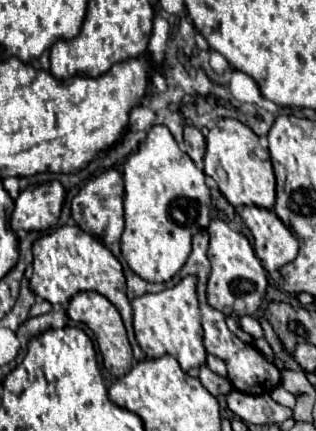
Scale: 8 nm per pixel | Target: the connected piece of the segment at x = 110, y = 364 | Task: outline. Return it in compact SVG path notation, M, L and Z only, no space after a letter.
M79 292L79 294L75 294L69 302L67 316L75 322L83 322L85 326L89 326L93 330L95 340L99 344L99 350L103 354L103 364L113 376L121 378L123 374L129 372L129 368L133 364L133 352L131 352L131 346L129 346L129 340L127 340L127 332L125 332L125 326L123 326L123 320L121 320L117 308L105 296L101 296L99 292Z

